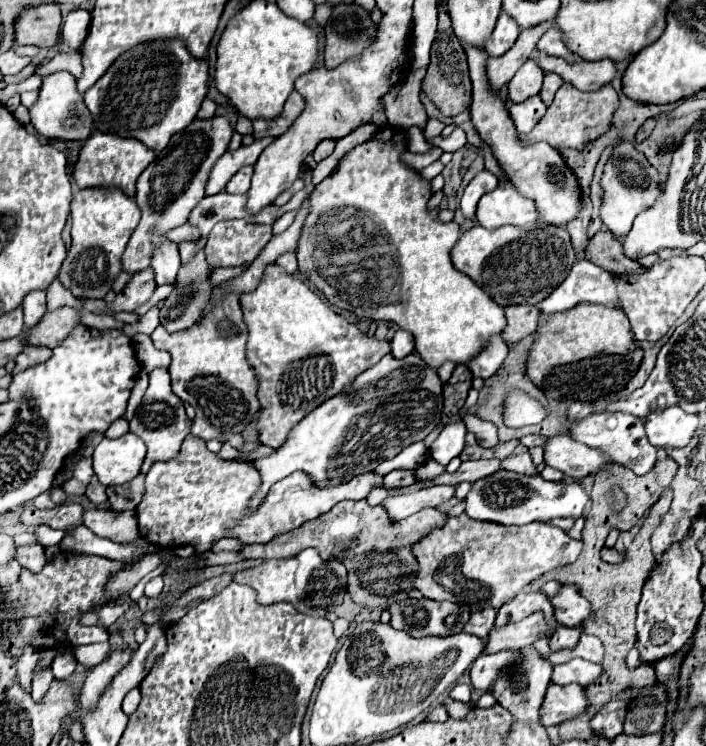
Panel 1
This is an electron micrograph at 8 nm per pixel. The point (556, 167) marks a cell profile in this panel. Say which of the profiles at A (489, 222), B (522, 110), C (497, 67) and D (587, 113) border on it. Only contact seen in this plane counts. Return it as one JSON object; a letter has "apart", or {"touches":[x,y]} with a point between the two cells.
{"A":{"touches":[526,197]},"B":{"touches":[511,119]},"C":{"touches":[487,77]},"D":{"touches":[536,142]}}

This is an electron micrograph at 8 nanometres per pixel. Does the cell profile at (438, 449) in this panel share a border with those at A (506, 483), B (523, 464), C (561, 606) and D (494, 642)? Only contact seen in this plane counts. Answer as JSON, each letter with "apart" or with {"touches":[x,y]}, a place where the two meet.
{"A":"apart","B":"apart","C":"apart","D":"apart"}

